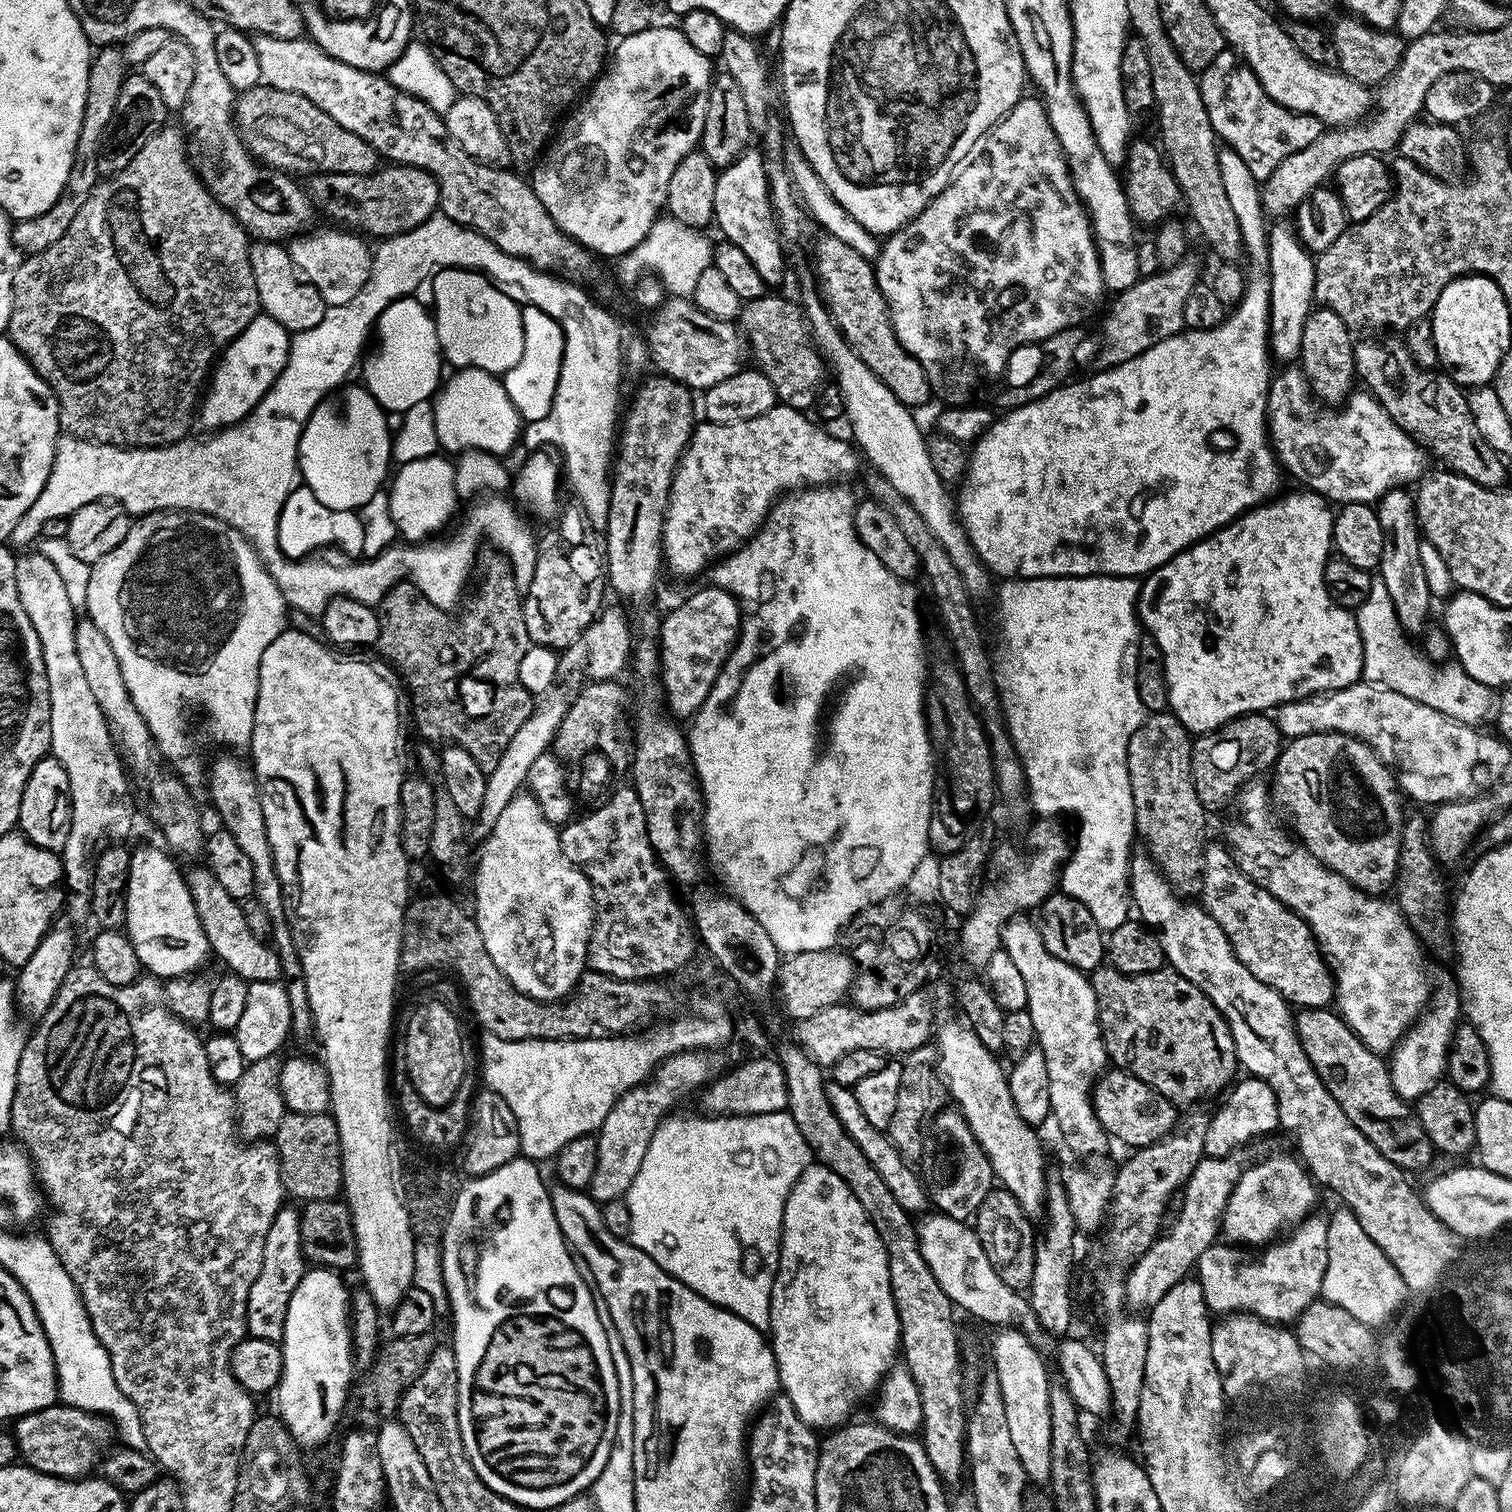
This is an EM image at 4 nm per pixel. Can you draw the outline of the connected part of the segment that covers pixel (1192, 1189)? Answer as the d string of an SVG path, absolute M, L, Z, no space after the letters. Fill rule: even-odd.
M1236 1154L1209 1156L1198 1162L1194 1174L1190 1174L1188 1183L1182 1189L1184 1201L1180 1204L1180 1213L1176 1216L1172 1232L1165 1231L1157 1236L1150 1250L1129 1267L1132 1269L1128 1272L1128 1280L1123 1281L1124 1299L1129 1309L1153 1308L1175 1284L1195 1269L1200 1255L1212 1247L1218 1236L1218 1225L1224 1215L1224 1207L1228 1205L1230 1194L1240 1180L1242 1163L1240 1164L1238 1157Z

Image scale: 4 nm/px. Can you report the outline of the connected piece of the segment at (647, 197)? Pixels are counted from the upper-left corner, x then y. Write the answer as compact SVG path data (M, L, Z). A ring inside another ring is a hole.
M653 26L633 36L623 37L619 43L620 45L617 46L612 60L610 56L610 67L607 69L607 72L609 71L608 76L606 72L591 85L590 93L592 92L592 97L589 100L581 99L579 101L578 107L575 109L575 112L577 111L576 120L570 121L565 126L564 136L558 137L559 135L557 135L555 137L555 140L557 139L556 145L554 145L554 140L554 143L546 152L548 161L545 164L537 163L531 169L531 171L533 170L532 176L530 175L530 183L534 194L538 194L542 206L546 206L546 210L554 218L556 225L570 239L578 241L583 248L587 248L589 252L600 258L605 258L604 256L619 258L624 253L629 252L634 246L638 246L638 242L642 242L648 236L648 232L652 229L652 223L661 215L668 199L670 174L674 174L674 166L678 166L678 162L682 162L682 158L691 152L697 151L700 135L706 126L706 106L710 98L714 75L713 61L707 56L698 54L698 50L694 50L694 46L690 46L690 42L684 37L684 33L679 27L659 28L659 26Z

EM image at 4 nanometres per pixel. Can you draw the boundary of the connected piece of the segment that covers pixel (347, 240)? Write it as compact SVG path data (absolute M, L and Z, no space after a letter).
M336 226L330 227L305 231L289 239L286 247L301 277L314 285L329 306L342 306L358 295L362 286L366 286L372 273L374 252L371 247L368 249L368 240L363 235Z

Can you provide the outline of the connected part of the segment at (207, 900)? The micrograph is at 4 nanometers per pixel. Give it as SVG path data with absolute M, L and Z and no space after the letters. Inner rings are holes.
M206 866L187 869L186 879L192 901L198 910L198 918L202 922L204 933L208 935L211 955L215 959L217 956L228 967L225 969L231 975L241 976L249 984L270 982L271 980L279 981L282 973L278 954L275 948L269 946L265 941L254 938L250 925L246 922L243 903L230 898L230 894L226 894L222 882L218 882L218 878Z

